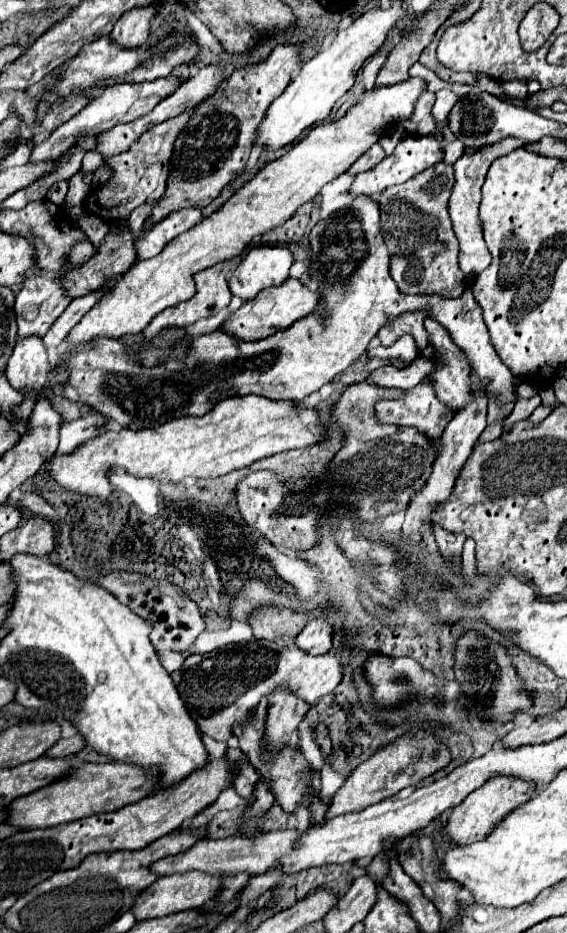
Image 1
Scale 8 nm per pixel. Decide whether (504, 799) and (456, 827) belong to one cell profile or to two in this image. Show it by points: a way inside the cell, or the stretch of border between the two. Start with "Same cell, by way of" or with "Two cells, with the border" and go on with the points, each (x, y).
Same cell, by way of (490, 803), (471, 820)

